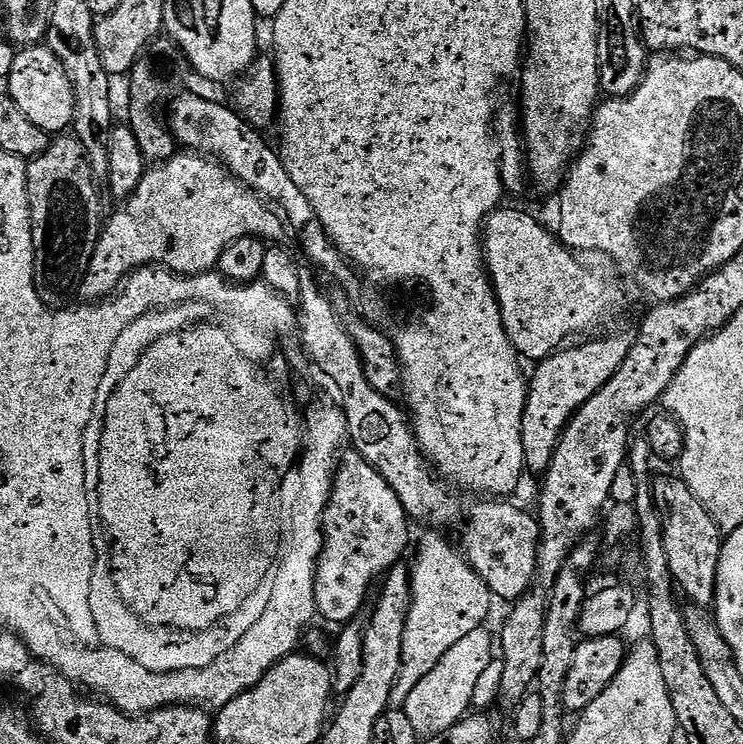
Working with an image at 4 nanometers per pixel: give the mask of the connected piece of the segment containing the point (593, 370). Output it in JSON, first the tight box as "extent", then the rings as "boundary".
{"extent":[522,336,632,474],"boundary":[[[604,336],[601,340],[588,338],[577,348],[573,346],[557,350],[535,365],[536,373],[531,373],[528,380],[528,401],[522,414],[522,450],[524,451],[524,466],[529,473],[543,474],[548,471],[554,458],[554,450],[558,446],[564,427],[571,422],[576,411],[602,386],[618,374],[622,362],[626,362],[626,354],[630,354],[632,340],[624,336]]]}

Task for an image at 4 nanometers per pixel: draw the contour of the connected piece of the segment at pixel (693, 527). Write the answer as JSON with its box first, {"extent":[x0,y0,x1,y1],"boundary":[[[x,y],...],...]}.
{"extent":[652,475,722,610],"boundary":[[[679,475],[664,476],[652,485],[652,497],[662,522],[662,542],[666,542],[666,558],[670,558],[670,574],[675,587],[689,605],[708,610],[716,599],[716,579],[720,561],[722,533],[712,515],[694,498],[690,486]]]}

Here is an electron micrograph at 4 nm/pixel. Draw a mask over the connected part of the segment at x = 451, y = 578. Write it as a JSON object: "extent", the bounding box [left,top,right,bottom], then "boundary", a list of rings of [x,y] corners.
{"extent":[389,536,494,709],"boundary":[[[424,536],[416,548],[416,561],[410,564],[412,601],[402,637],[401,672],[394,682],[389,705],[403,709],[406,698],[422,678],[456,642],[485,623],[494,597],[486,582],[470,567],[461,549],[440,536]]]}

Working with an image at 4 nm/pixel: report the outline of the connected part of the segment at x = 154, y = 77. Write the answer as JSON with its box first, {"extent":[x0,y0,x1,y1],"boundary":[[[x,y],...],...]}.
{"extent":[126,38,190,165],"boundary":[[[171,38],[153,40],[134,62],[130,73],[132,85],[128,88],[129,94],[132,95],[132,101],[128,104],[126,124],[132,129],[134,138],[138,138],[138,150],[142,150],[145,165],[164,164],[177,155],[178,145],[162,112],[160,116],[160,103],[163,100],[171,102],[181,95],[183,88],[180,87],[183,86],[188,72],[190,76],[190,65],[184,57],[184,51]]]}

